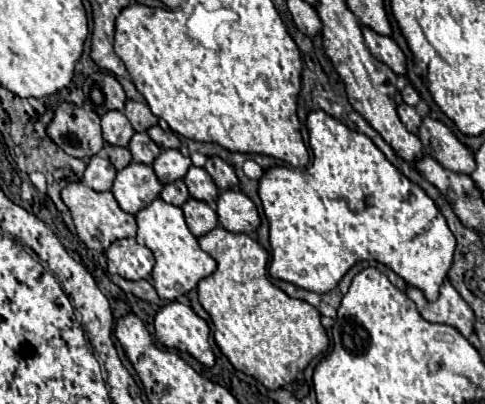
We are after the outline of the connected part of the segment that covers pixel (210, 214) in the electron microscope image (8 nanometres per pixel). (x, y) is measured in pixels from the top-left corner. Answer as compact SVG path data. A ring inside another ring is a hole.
M189 199L181 209L183 209L187 225L195 237L203 237L217 227L217 213L207 203Z

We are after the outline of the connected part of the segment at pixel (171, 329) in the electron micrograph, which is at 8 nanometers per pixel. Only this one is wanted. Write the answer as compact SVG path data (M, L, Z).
M171 301L155 315L155 337L167 349L187 351L201 365L211 367L215 355L209 345L209 325L193 313L189 305Z

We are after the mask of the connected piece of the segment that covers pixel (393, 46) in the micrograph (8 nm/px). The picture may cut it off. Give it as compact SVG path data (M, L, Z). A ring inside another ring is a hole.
M363 29L363 35L365 35L365 43L375 59L379 59L387 67L391 67L395 75L407 77L407 57L391 37L381 37L381 35L373 33L371 29Z

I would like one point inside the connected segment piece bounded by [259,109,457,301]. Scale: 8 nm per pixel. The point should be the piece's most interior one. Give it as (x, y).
(350, 204)

